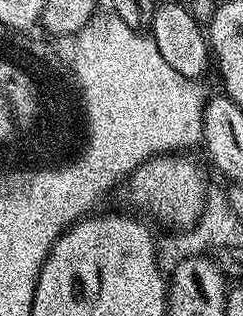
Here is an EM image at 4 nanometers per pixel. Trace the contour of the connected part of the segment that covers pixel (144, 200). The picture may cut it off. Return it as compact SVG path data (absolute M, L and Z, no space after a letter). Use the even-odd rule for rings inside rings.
M169 153L147 159L142 166L132 172L126 180L128 203L137 212L153 211L160 219L165 219L172 229L189 229L195 226L203 215L207 200L209 180L204 180L204 171L192 160L188 153Z

